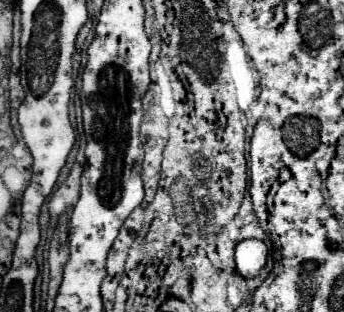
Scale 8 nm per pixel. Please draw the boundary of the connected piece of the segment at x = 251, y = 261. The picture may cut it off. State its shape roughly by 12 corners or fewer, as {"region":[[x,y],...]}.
{"region":[[263,240],[235,246],[235,270],[243,278],[261,274],[267,262]]}

